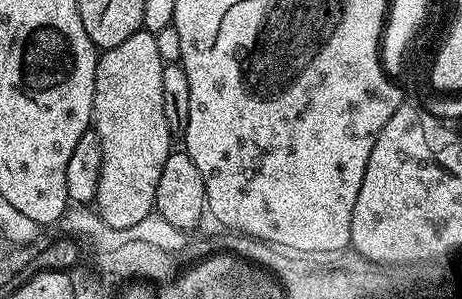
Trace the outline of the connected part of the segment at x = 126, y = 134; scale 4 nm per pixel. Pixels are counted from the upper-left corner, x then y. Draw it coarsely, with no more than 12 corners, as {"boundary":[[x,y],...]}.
{"boundary":[[142,28],[95,63],[93,209],[133,228],[173,152]]}

